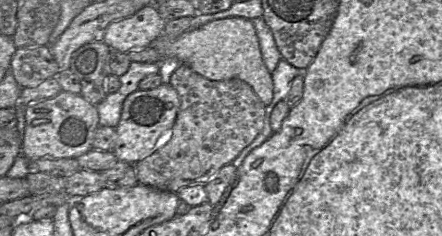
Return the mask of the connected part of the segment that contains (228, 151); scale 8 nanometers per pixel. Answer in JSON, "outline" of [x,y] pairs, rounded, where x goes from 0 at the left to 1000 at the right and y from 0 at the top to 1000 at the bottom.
{"outline":[[[410,271],[391,305],[382,352],[407,419],[396,521],[376,593],[342,657],[305,695],[305,729],[312,780],[400,818],[423,788],[462,788],[505,703],[520,695],[593,551],[602,449],[557,347],[543,335],[473,339],[419,271]]]}

